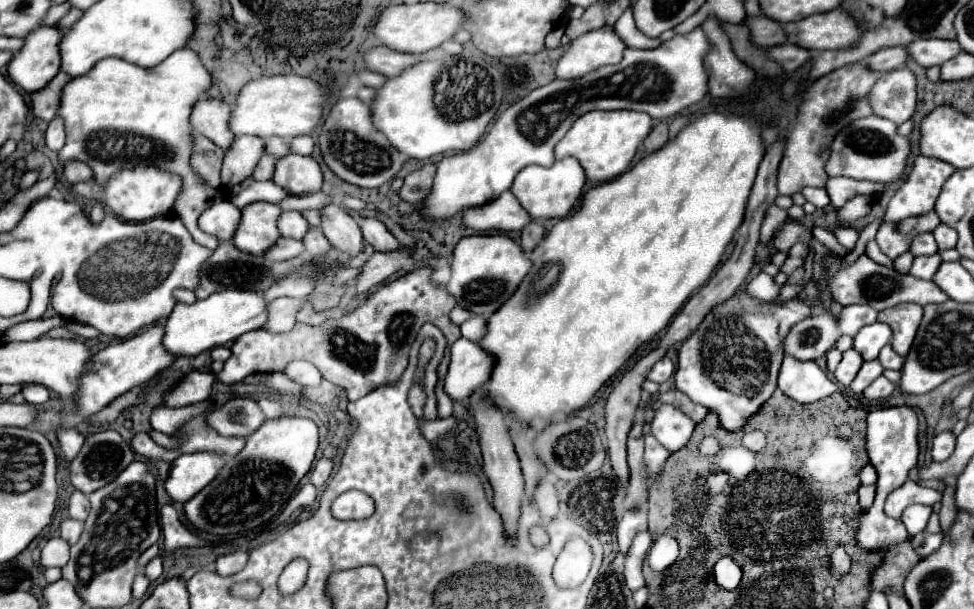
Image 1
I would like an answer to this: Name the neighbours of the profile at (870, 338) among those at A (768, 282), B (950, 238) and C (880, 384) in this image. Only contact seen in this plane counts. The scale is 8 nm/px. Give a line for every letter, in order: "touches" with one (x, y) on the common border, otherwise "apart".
A: apart
B: apart
C: apart

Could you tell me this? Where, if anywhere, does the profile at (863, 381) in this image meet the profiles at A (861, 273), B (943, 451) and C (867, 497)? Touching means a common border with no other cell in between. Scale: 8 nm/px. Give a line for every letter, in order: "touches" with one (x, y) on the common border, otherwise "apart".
A: apart
B: apart
C: apart

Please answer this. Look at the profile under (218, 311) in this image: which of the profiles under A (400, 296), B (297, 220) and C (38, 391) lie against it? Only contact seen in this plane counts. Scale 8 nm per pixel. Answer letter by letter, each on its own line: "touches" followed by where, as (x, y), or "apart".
A: touches (244, 333)
B: apart
C: apart

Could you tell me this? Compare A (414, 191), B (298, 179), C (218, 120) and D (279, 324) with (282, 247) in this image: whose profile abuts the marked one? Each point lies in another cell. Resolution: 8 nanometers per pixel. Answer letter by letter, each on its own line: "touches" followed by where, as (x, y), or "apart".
A: apart
B: apart
C: apart
D: apart

